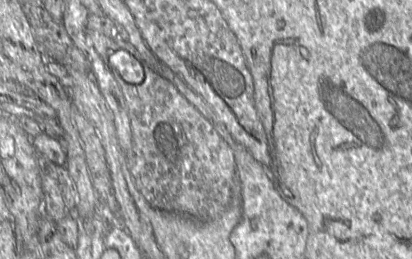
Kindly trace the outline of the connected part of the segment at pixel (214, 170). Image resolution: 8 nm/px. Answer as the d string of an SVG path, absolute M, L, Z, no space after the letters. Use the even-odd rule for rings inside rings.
M88 28L87 36L124 95L132 131L132 146L126 152L126 162L137 189L147 203L153 208L202 222L220 217L229 207L236 172L231 147L169 80L145 63L126 38L106 36ZM119 50L129 52L142 63L145 77L140 84L125 82L111 67L109 58Z

